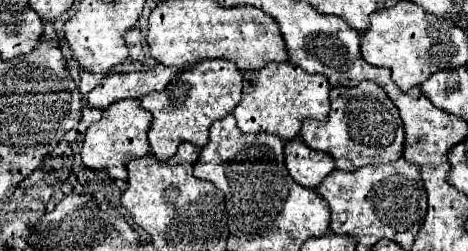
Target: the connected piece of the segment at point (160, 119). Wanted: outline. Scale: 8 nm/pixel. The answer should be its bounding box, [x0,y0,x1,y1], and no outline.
[141,60,243,160]

